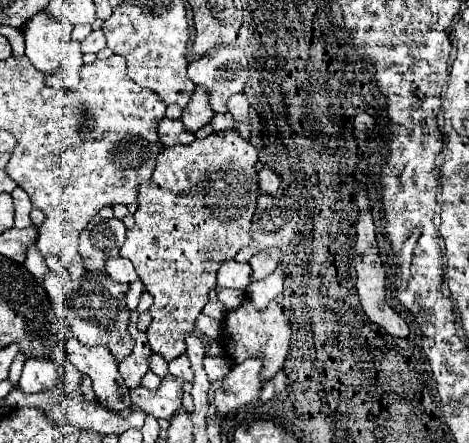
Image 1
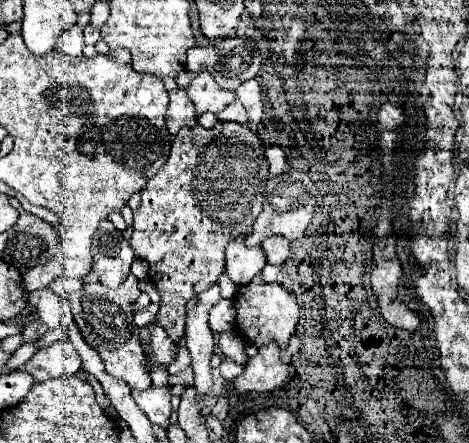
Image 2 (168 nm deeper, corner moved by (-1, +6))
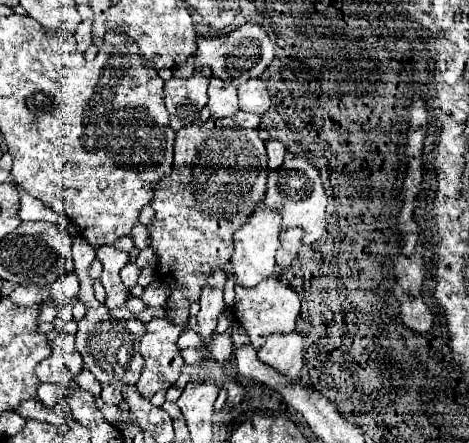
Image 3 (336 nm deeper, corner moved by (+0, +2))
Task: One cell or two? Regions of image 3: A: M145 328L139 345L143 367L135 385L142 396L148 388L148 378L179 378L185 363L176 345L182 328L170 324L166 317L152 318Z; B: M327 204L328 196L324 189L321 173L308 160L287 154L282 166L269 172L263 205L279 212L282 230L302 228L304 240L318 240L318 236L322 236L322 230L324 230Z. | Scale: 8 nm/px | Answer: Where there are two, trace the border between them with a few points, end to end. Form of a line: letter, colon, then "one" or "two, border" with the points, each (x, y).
A: one
B: one

